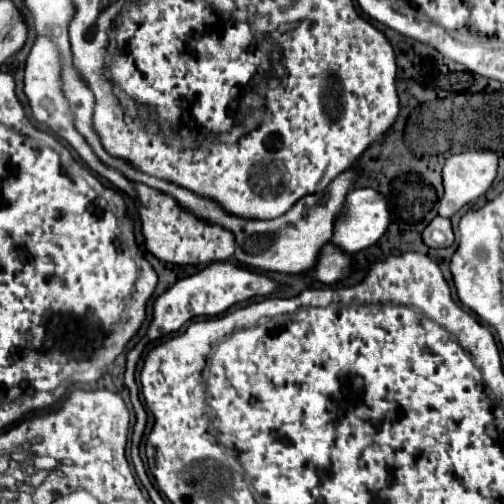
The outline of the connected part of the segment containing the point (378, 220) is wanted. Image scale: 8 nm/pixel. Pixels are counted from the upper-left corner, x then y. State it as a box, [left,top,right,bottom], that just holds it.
[329,188,389,254]

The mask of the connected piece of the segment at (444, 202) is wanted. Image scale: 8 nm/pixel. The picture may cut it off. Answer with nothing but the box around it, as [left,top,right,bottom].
[439,150,497,218]

